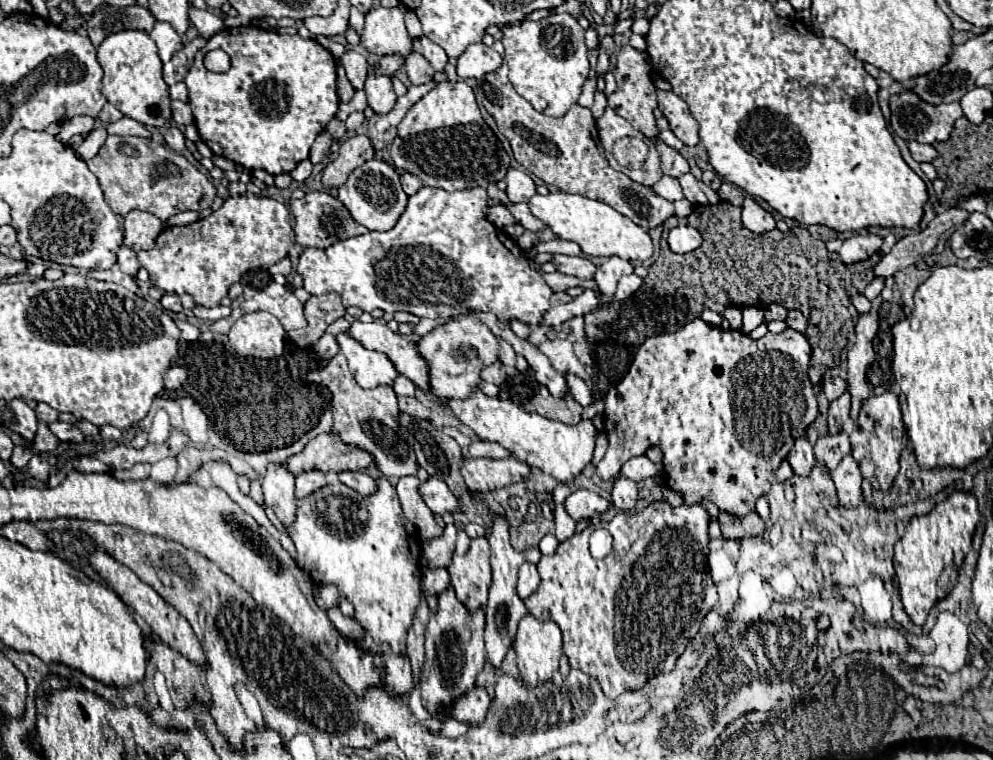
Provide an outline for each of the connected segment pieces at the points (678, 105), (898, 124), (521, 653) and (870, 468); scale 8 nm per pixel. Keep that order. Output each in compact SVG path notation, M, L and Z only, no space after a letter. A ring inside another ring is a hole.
M656 89L658 107L670 123L670 129L684 145L696 145L698 139L698 121L692 117L686 101L676 97L672 91Z
M912 91L894 95L890 99L890 127L904 141L936 143L946 141L954 127L954 121L962 117L960 105L928 105Z
M526 615L514 641L518 669L524 685L536 687L552 679L562 657L562 633L554 621L538 621Z
M884 391L882 395L872 395L864 399L862 409L856 419L858 433L860 433L860 443L852 443L852 457L860 465L862 477L880 491L888 491L898 475L898 459L900 451L904 449L902 445L902 435L904 435L904 423L902 423L902 413L898 405L898 397L890 391Z

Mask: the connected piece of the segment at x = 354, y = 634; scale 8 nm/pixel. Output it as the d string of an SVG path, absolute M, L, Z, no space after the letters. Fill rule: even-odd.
M332 607L326 613L328 613L330 621L338 627L338 631L342 631L348 639L354 639L354 641L362 641L364 639L364 629L352 617L344 617L338 607Z

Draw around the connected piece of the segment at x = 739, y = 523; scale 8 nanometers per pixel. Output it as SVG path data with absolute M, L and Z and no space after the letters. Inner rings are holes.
M720 511L718 523L724 539L744 539L750 535L754 537L754 535L762 534L765 530L765 523L756 511L750 512L743 518Z

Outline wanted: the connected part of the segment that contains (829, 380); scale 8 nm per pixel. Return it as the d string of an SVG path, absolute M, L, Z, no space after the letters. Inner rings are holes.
M826 377L824 381L822 381L822 389L824 389L824 393L826 393L826 397L828 397L828 401L834 401L834 399L838 399L844 391L848 391L848 383L842 379L842 377Z

